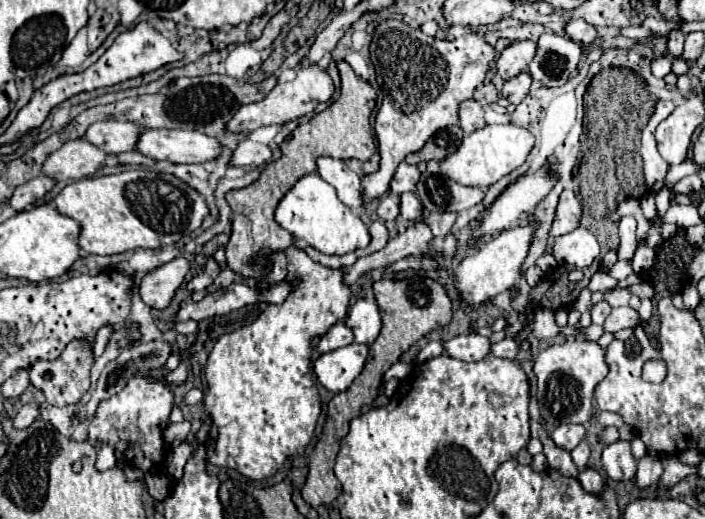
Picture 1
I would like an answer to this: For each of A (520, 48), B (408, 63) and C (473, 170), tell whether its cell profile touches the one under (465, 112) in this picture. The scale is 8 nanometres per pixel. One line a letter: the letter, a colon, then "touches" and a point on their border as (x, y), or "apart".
A: apart
B: touches (459, 107)
C: touches (474, 130)

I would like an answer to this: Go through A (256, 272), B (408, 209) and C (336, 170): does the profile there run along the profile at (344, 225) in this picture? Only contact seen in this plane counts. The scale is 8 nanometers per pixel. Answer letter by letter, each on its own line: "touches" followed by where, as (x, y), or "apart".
A: touches (280, 201)
B: apart
C: touches (336, 193)

